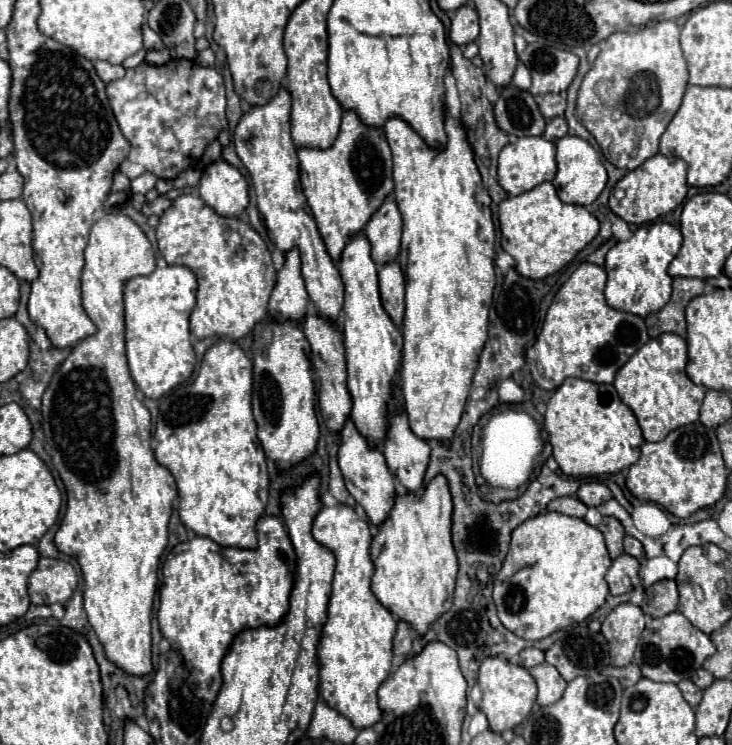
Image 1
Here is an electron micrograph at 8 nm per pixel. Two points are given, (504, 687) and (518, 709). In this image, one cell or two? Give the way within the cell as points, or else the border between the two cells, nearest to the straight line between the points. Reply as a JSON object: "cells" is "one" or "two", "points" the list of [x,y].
{"cells":"one","points":[[508,698]]}

